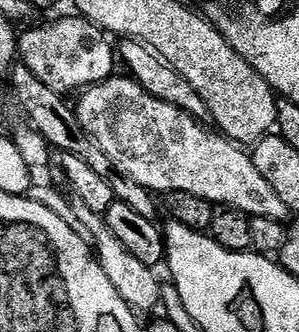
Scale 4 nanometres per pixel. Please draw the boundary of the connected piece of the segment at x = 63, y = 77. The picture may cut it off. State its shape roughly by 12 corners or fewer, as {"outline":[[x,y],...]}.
{"outline":[[87,18],[19,34],[18,57],[65,95],[113,76],[113,38]]}

